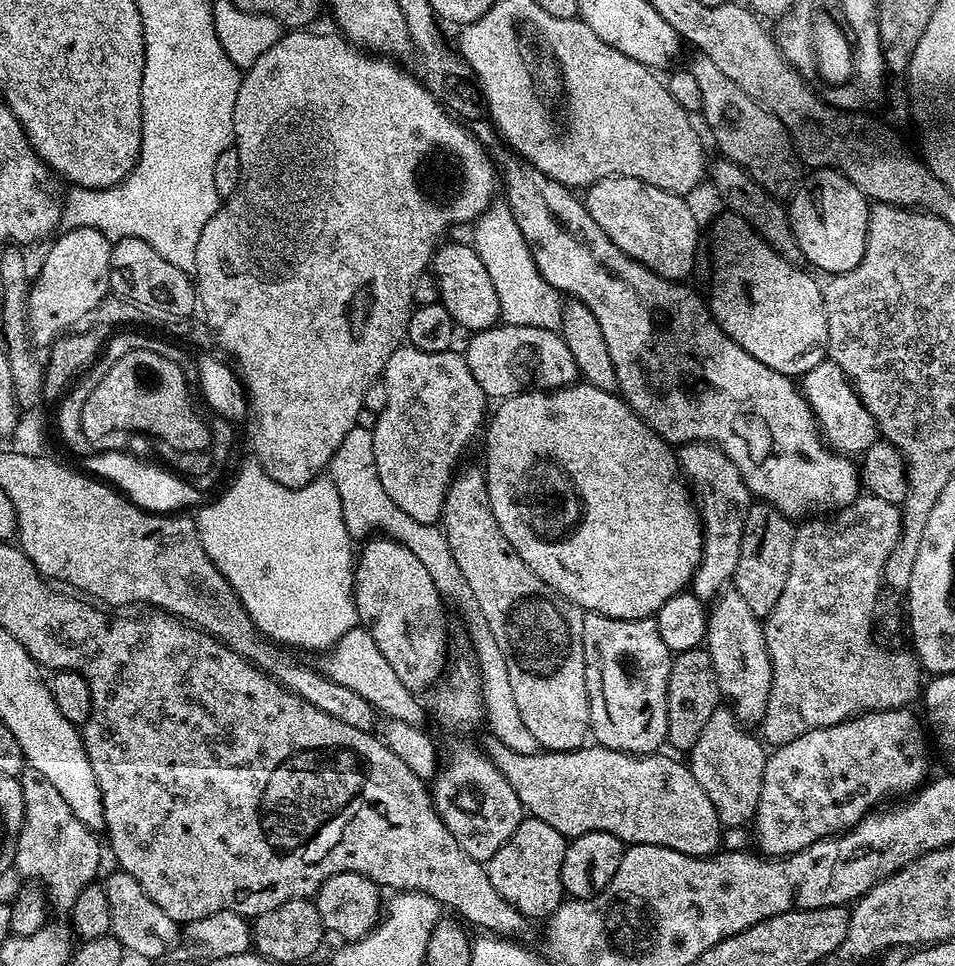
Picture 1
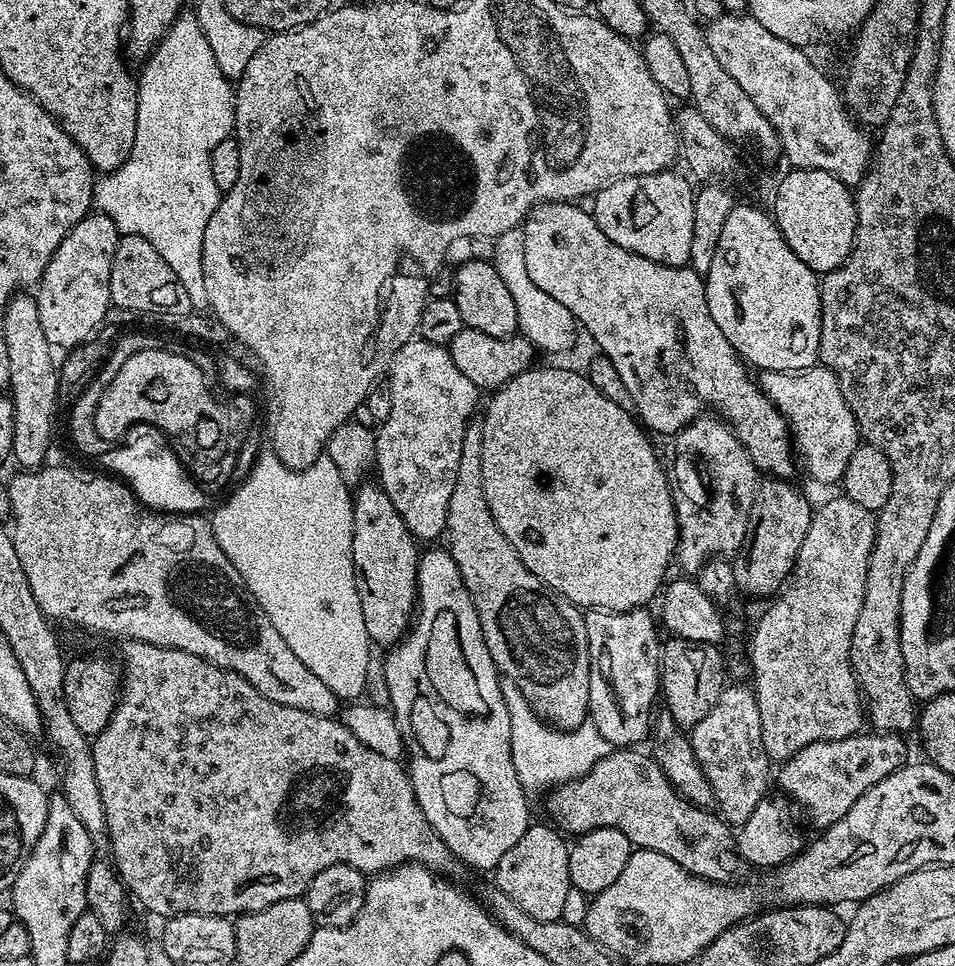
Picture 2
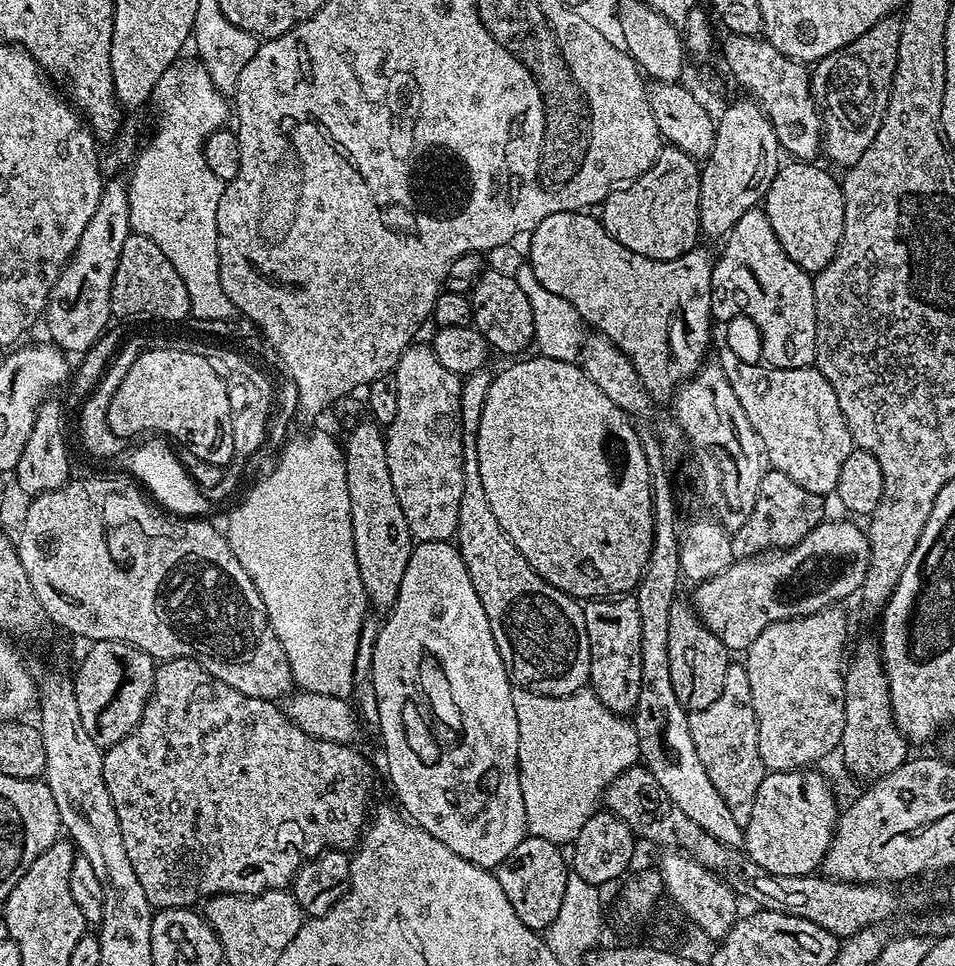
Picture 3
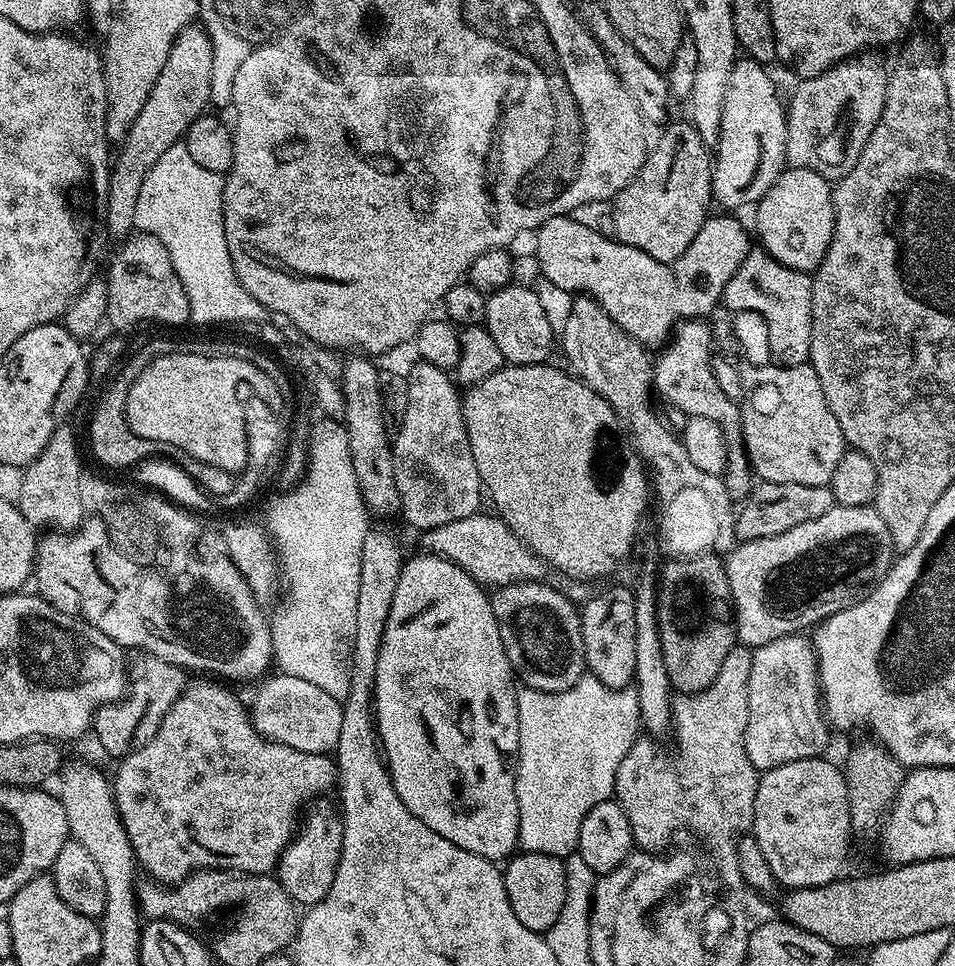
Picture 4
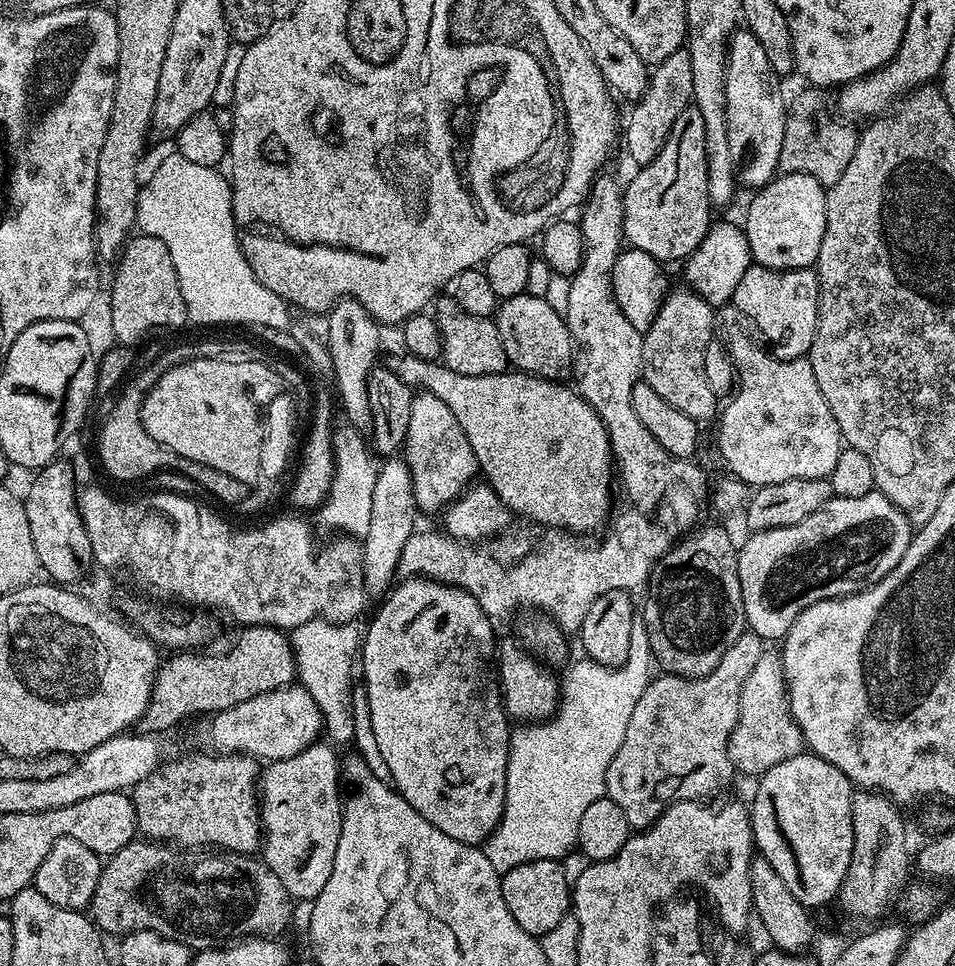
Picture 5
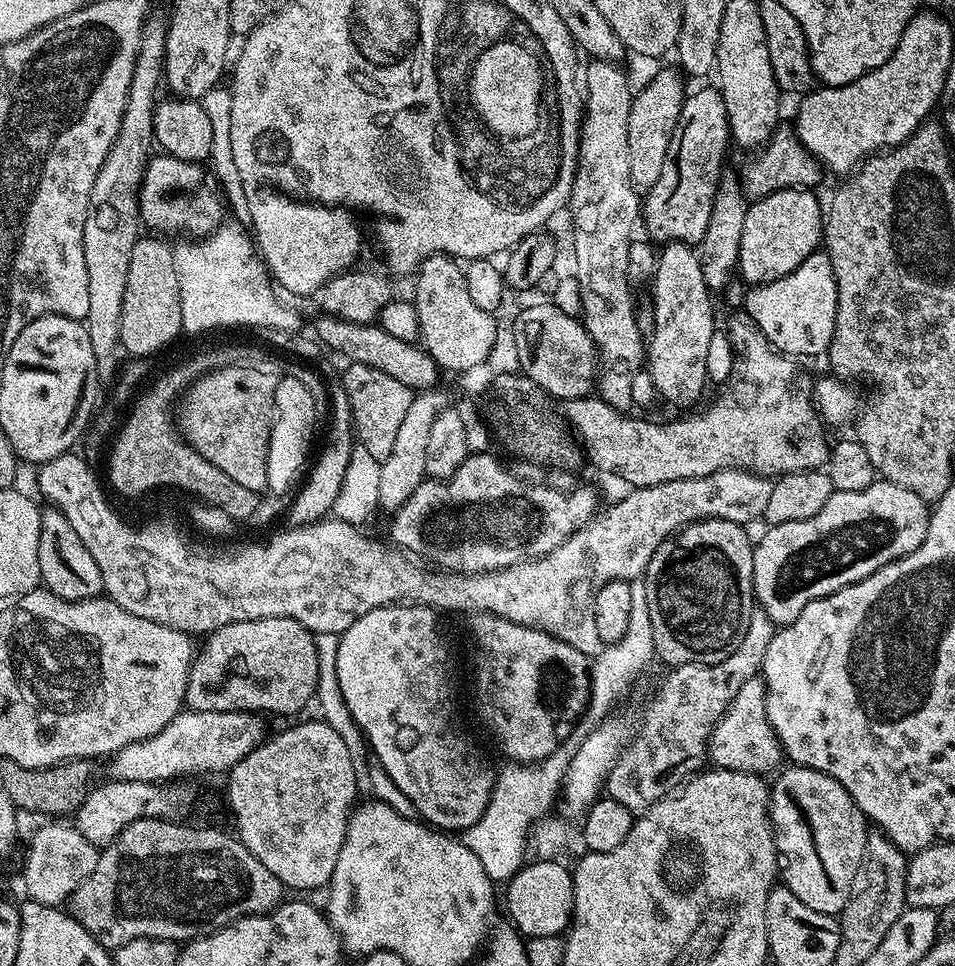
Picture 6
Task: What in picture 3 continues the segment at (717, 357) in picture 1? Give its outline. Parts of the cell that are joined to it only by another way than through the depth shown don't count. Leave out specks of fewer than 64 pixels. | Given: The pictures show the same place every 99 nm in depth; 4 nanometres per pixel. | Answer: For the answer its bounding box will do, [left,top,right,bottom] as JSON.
[527,210,714,401]

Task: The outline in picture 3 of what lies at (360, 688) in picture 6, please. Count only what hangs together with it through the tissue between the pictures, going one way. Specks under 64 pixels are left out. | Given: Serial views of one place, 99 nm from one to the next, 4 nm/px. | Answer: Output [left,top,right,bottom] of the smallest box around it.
[370,540,528,870]

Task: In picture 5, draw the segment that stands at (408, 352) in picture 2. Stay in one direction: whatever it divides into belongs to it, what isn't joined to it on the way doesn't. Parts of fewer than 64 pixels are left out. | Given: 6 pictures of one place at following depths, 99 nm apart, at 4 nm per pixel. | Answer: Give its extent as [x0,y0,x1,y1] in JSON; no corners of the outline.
[402,391,478,513]

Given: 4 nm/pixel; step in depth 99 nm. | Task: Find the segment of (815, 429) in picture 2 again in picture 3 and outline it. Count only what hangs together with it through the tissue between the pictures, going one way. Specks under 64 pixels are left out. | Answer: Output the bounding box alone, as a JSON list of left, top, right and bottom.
[714,335,853,497]

